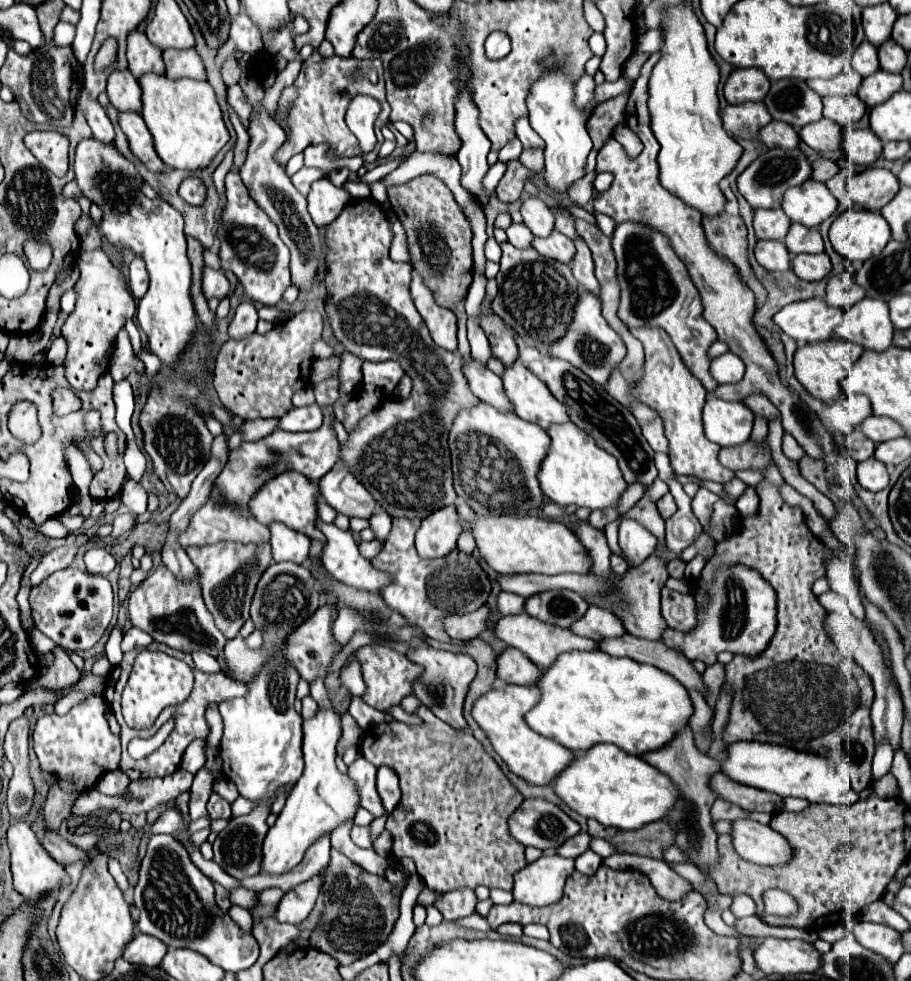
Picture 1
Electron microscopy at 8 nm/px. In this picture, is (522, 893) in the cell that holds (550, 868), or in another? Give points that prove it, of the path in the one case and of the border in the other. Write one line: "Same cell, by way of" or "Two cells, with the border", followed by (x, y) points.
Same cell, by way of (539, 887)

